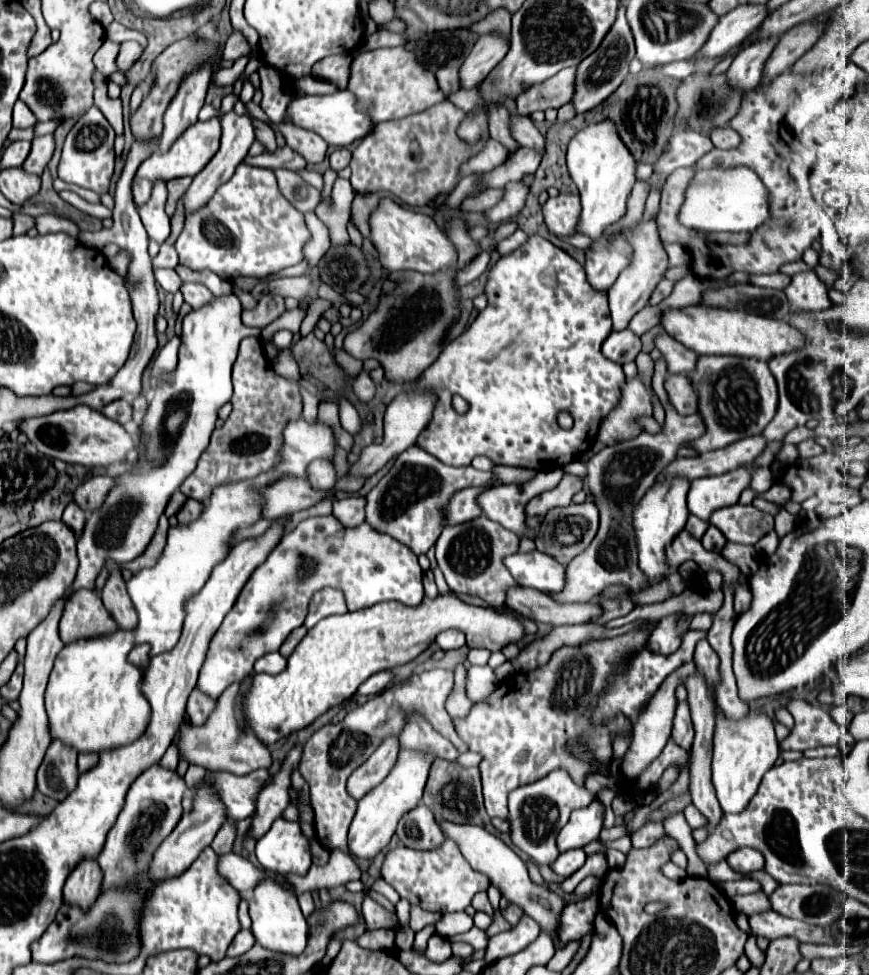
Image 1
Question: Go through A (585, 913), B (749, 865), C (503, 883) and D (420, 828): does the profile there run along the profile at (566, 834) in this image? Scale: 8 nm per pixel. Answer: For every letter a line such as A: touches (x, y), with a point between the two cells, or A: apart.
A: apart
B: apart
C: apart
D: apart

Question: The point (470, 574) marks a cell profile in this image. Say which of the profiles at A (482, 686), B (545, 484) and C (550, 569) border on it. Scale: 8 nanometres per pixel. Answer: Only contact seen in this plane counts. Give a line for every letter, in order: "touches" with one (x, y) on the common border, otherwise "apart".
A: apart
B: touches (500, 524)
C: touches (508, 569)

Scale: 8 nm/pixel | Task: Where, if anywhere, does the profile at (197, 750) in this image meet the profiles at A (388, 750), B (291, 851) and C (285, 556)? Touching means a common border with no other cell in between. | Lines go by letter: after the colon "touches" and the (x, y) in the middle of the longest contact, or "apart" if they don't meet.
A: apart
B: apart
C: touches (226, 688)

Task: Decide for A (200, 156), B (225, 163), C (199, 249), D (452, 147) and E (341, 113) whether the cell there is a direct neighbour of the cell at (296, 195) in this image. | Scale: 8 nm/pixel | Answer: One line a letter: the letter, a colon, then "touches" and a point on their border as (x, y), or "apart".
A: apart
B: apart
C: touches (284, 196)
D: apart
E: apart

